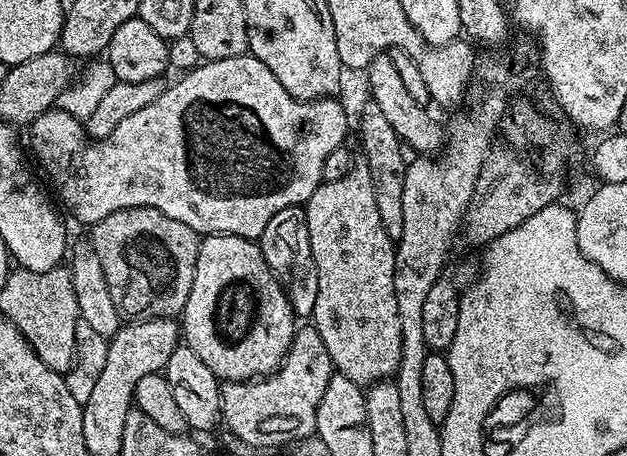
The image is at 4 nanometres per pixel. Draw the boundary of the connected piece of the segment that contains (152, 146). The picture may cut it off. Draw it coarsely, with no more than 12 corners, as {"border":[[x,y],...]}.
{"border":[[205,61],[91,139],[28,126],[92,227],[147,207],[260,238],[346,144],[340,100]]}

